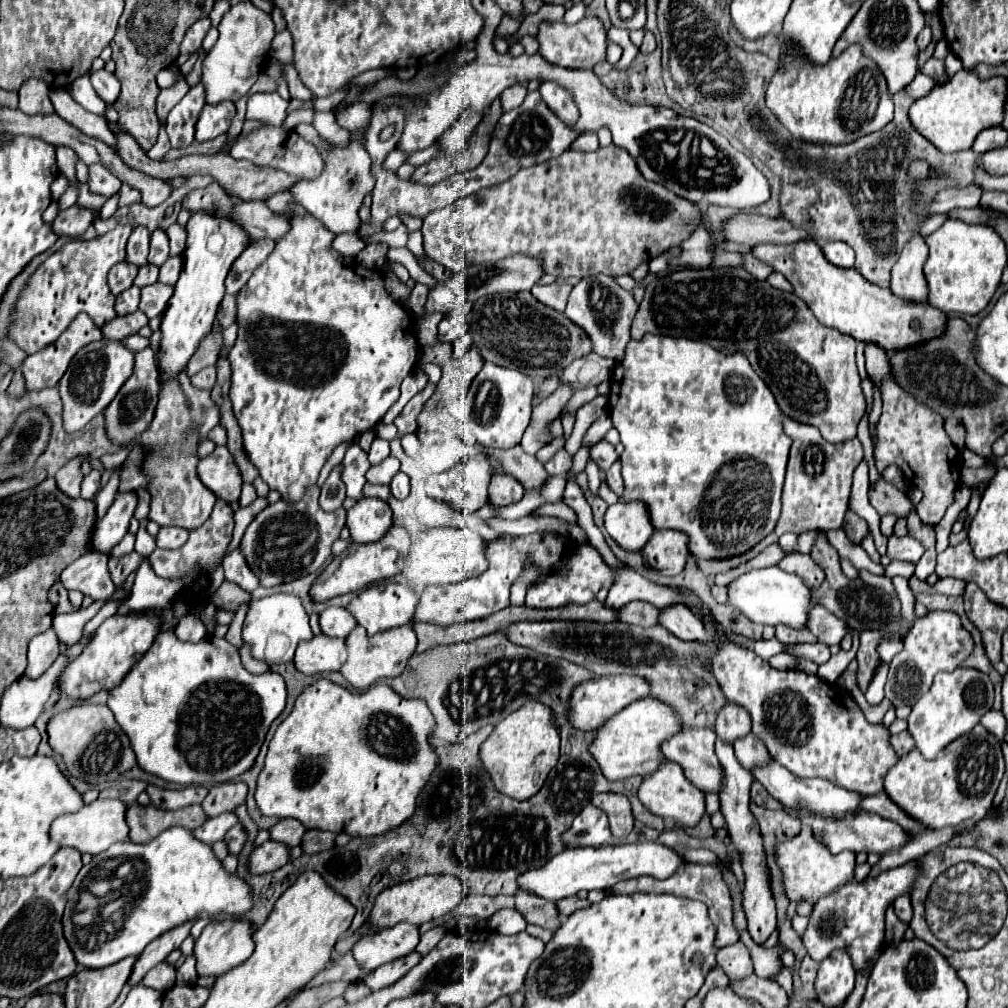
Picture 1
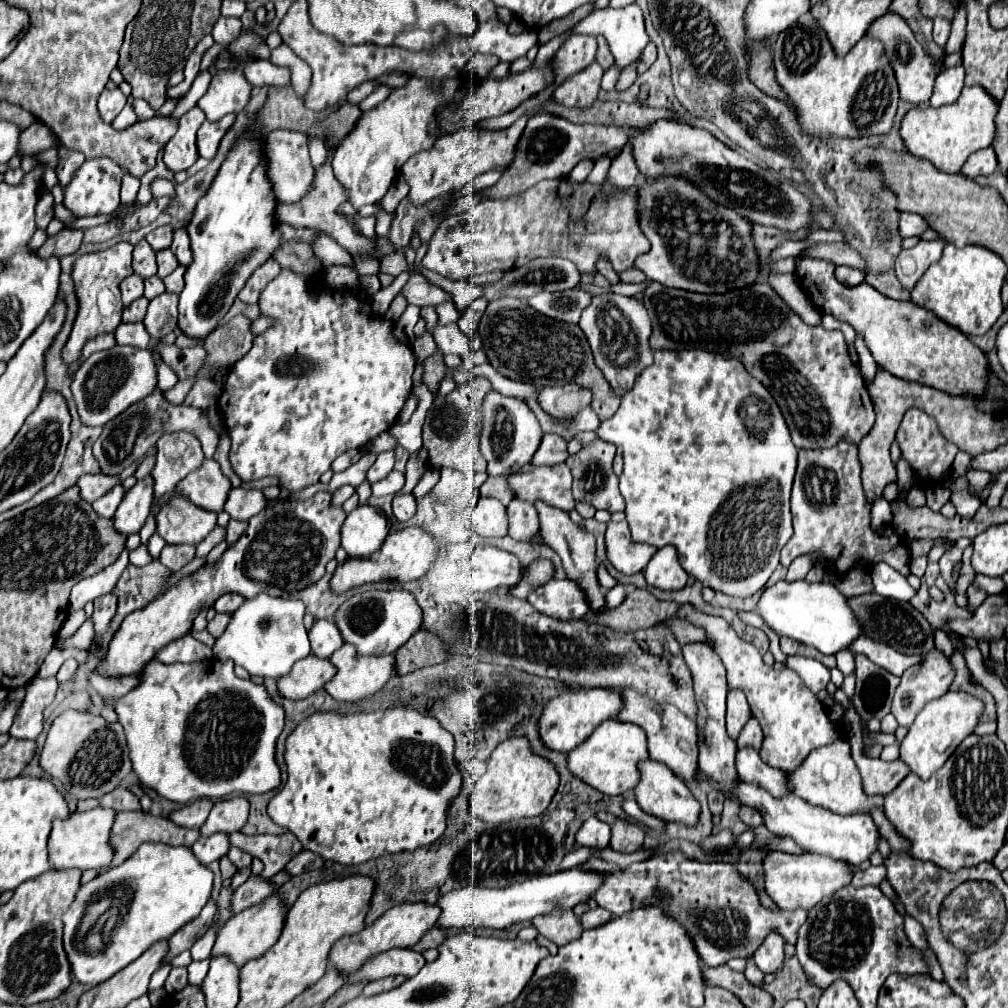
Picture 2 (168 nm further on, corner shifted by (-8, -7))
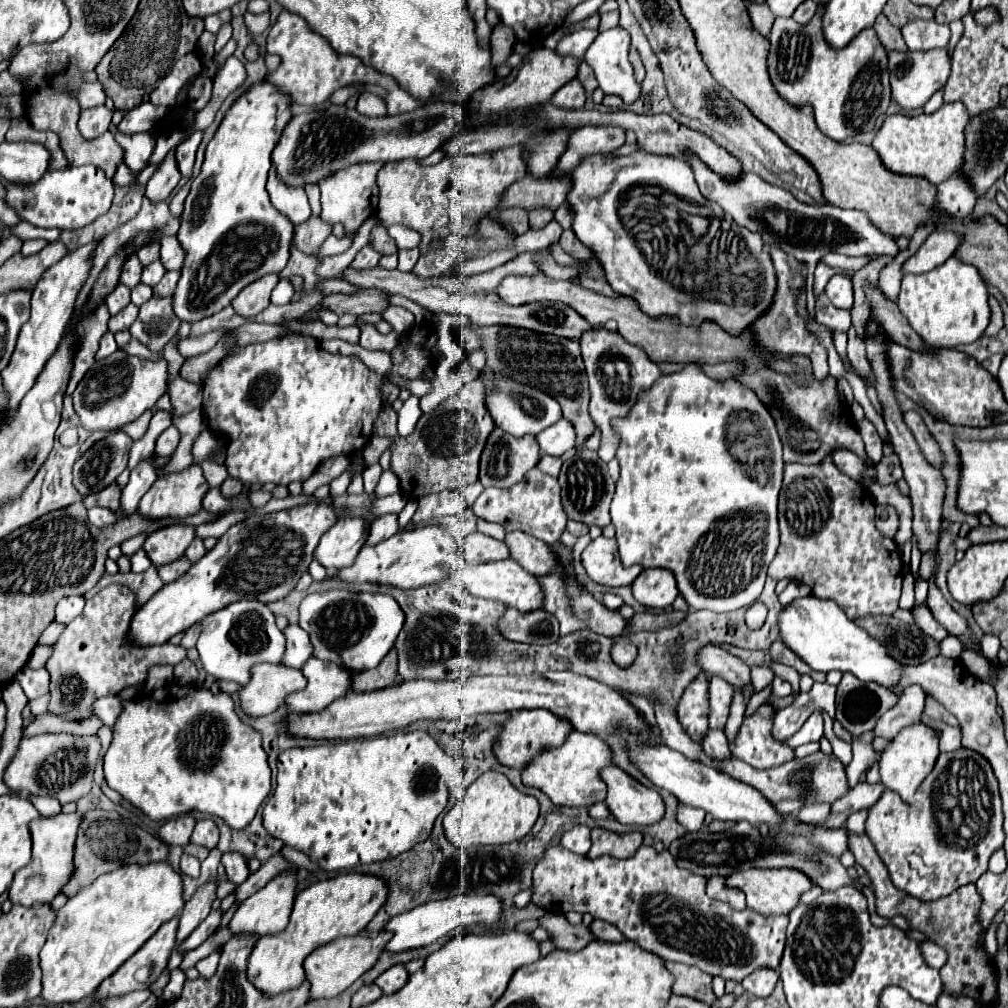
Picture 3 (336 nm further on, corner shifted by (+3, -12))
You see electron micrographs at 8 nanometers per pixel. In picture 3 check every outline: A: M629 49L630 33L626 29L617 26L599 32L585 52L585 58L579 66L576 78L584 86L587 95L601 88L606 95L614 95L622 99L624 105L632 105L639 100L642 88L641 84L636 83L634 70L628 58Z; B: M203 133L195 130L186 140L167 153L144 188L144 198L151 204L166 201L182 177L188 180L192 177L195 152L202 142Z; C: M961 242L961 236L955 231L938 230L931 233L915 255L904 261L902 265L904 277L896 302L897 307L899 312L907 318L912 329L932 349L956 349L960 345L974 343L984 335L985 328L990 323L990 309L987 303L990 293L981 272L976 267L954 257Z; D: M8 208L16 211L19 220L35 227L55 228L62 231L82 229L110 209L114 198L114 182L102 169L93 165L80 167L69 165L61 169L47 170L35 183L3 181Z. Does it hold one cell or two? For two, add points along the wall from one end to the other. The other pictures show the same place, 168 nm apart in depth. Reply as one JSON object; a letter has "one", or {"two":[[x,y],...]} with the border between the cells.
{"A":{"two":[[583,60],[594,74],[598,87]]},"B":{"two":[[176,148],[174,159],[178,172],[182,176]]},"C":{"two":[[953,256],[949,256],[929,270],[917,274],[907,273],[904,275]]},"D":"one"}

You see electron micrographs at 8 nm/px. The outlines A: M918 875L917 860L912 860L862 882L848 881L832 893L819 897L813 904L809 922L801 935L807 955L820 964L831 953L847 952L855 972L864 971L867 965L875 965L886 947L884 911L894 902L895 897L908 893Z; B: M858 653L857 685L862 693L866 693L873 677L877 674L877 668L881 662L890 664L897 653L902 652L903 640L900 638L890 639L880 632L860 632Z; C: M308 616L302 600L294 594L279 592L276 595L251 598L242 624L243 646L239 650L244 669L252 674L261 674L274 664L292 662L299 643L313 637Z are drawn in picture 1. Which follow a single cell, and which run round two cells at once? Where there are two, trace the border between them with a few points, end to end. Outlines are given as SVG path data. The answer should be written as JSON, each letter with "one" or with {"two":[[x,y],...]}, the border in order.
{"A":"one","B":{"two":[[882,635],[876,646],[876,651],[881,661]]},"C":{"two":[[243,645],[248,648],[249,653],[254,658],[264,660],[269,665]]}}

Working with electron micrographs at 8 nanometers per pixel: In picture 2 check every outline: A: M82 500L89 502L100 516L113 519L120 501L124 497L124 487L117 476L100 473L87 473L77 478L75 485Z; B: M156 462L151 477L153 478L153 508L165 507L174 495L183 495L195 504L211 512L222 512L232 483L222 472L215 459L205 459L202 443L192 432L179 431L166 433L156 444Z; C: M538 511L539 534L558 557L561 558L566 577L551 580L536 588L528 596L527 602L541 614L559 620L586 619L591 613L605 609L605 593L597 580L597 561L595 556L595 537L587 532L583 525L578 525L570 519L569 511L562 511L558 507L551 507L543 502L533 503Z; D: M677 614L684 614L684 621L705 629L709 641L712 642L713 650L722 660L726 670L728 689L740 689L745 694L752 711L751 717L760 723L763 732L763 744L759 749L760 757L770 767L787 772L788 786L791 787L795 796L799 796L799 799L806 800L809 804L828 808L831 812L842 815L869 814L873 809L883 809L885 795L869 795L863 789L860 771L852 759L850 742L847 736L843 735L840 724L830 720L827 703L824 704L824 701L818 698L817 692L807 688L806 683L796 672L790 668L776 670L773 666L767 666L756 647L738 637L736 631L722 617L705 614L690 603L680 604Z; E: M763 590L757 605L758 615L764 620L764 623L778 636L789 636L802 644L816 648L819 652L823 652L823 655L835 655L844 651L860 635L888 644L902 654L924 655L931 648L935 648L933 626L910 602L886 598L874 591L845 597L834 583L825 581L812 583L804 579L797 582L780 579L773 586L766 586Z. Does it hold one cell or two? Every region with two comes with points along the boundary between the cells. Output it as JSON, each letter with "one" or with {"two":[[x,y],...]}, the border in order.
{"A":{"two":[[120,484],[113,485],[92,504]]},"B":{"two":[[205,459],[184,477],[172,491],[166,493],[158,501],[159,506]]},"C":{"two":[[566,577],[574,579],[582,588],[589,601],[591,612]]},"D":{"two":[[843,735],[831,743],[816,747],[796,768],[787,773]]},"E":{"two":[[847,597],[846,602],[849,610],[859,623],[863,634]]}}

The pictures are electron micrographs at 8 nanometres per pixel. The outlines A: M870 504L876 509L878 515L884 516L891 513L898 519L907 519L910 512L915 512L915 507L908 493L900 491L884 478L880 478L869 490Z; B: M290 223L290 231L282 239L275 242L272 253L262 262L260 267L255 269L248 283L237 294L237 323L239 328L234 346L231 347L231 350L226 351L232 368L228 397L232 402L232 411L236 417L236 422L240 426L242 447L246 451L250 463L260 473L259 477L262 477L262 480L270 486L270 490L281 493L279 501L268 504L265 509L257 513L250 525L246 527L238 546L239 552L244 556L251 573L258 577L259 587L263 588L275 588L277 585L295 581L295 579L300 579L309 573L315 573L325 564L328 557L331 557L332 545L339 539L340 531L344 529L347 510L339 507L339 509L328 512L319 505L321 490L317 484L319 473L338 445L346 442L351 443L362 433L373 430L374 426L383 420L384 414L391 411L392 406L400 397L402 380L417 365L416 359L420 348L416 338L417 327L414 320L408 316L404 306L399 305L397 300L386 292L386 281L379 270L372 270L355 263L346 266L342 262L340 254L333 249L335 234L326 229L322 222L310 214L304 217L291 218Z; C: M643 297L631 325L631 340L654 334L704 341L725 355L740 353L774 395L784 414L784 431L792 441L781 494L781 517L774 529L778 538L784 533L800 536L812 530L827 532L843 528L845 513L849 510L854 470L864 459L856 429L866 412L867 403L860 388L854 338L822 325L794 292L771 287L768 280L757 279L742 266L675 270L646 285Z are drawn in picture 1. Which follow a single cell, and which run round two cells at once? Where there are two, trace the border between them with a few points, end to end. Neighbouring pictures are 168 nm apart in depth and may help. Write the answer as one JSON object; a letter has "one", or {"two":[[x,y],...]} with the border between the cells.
{"A":"one","B":{"two":[[316,484],[314,483],[309,486],[297,500],[289,501],[281,498]]},"C":{"two":[[784,416],[799,423],[811,424],[830,442],[855,438]]}}

